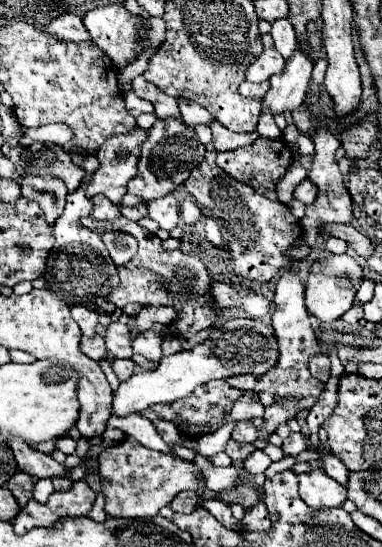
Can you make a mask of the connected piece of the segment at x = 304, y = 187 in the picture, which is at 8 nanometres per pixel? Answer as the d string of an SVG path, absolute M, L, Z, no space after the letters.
M303 179L297 187L295 187L295 193L293 193L299 201L303 201L305 205L309 205L315 197L317 197L317 187L311 183L311 181L307 181L307 179Z

